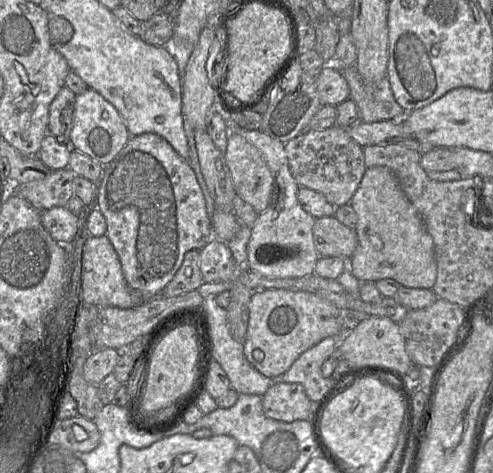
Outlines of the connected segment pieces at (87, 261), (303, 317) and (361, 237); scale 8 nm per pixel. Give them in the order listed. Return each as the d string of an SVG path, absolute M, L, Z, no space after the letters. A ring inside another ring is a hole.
M106 235L87 236L82 247L81 258L81 304L131 308L155 296L143 296L131 288L125 280L119 257Z
M281 288L258 290L253 293L249 305L244 355L264 376L279 378L303 352L324 338L341 333L346 327L346 314L316 294Z
M386 166L367 168L350 204L357 214L355 230L358 237L358 246L350 258L351 273L361 282L391 278L405 287L432 289L437 278L433 237L421 215L404 193L396 174Z

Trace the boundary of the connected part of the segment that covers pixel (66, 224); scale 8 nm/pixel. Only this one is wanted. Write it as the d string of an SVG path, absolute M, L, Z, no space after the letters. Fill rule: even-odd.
M66 206L42 210L41 223L50 236L64 246L70 246L84 229L84 218L79 218Z

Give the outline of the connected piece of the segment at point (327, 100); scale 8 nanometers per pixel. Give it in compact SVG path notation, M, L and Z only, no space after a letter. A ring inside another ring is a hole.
M325 66L316 76L316 91L322 105L338 105L349 99L350 90L342 71Z

